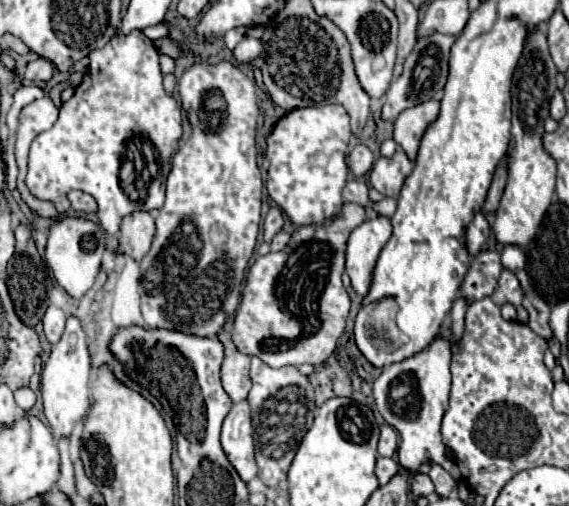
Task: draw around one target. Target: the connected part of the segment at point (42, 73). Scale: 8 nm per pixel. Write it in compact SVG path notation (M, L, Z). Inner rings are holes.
M43 57L31 61L25 71L25 79L33 79L33 81L49 81L53 75L55 75L53 63Z

